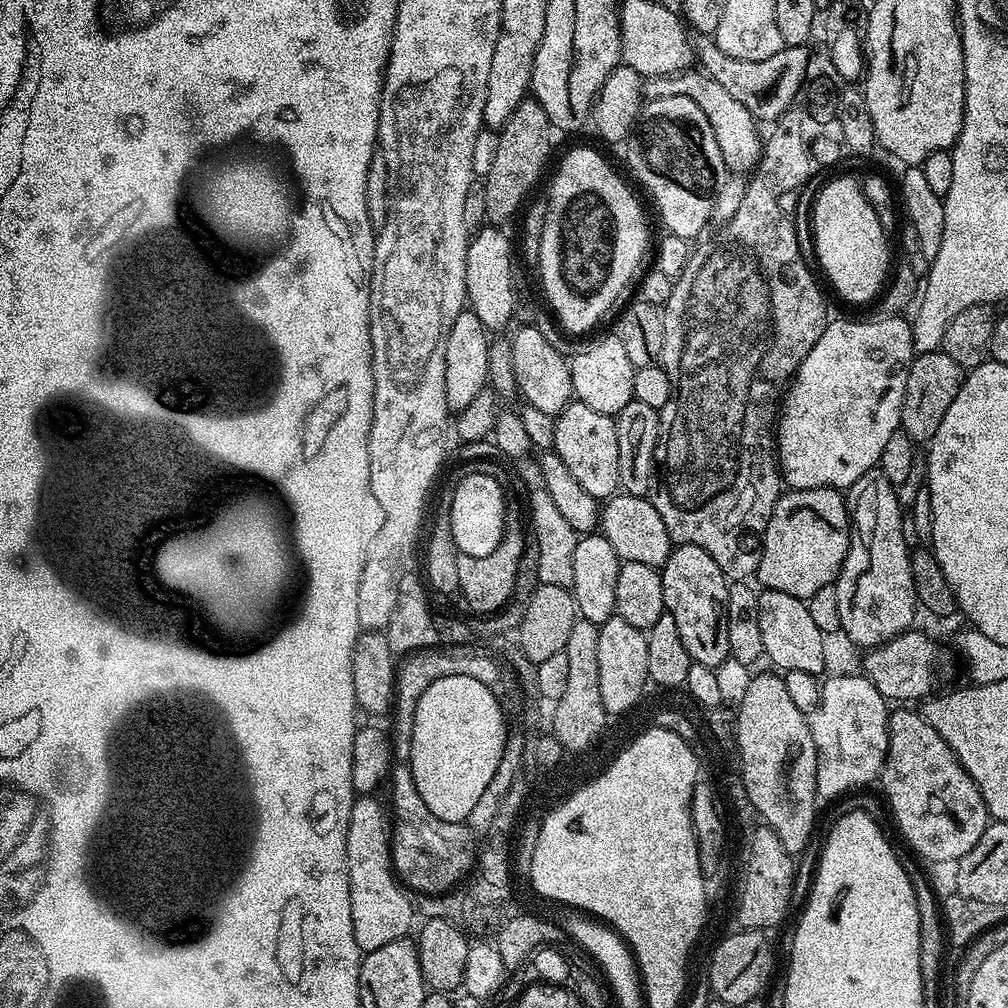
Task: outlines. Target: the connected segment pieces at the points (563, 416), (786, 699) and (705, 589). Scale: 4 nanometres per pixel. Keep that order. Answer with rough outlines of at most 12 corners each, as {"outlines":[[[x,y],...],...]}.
{"outlines":[[[579,402],[556,417],[554,451],[582,490],[617,495],[616,421]],[[783,675],[734,712],[759,819],[796,858],[816,828],[816,747]],[[702,546],[660,569],[664,610],[694,664],[729,658],[728,577]]]}

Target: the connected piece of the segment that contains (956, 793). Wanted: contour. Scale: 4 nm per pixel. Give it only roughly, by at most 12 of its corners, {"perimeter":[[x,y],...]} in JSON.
{"perimeter":[[919,711],[888,714],[878,784],[936,866],[988,829],[978,786]]}

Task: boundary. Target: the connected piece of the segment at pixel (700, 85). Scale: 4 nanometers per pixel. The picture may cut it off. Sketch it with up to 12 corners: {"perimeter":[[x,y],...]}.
{"perimeter":[[680,70],[644,96],[690,98],[706,114],[729,173],[760,161],[758,121],[714,78]]}

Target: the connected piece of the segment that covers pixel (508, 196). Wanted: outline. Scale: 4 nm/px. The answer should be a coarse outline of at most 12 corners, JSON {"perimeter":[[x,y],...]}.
{"perimeter":[[535,98],[499,129],[483,177],[486,217],[519,213],[552,152],[554,129]]}

